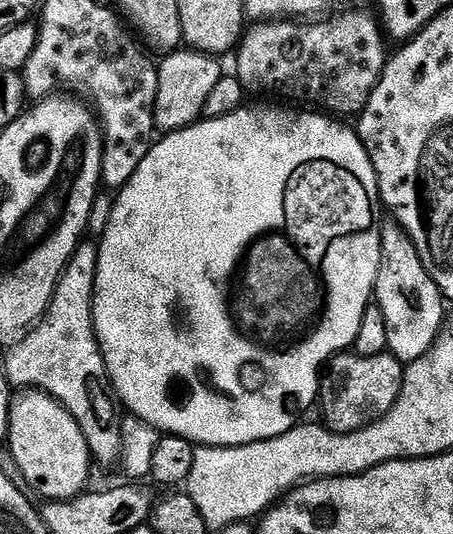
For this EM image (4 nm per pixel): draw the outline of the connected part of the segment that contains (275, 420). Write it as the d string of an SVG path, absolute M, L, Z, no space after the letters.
M244 105L244 106L242 106L242 107L240 107L240 108L239 108L239 110L237 110L237 111L234 111L234 113L233 113L233 114L231 114L231 115L226 115L226 116L225 116L225 117L221 117L221 118L220 118L220 119L208 119L208 120L206 120L206 121L200 121L200 122L198 122L198 123L196 123L196 124L194 124L194 125L192 125L192 126L190 126L190 127L182 127L182 128L181 128L181 130L179 130L179 131L173 131L173 132L170 132L170 134L168 134L168 135L167 135L167 136L166 136L166 137L163 137L163 140L161 140L161 141L160 141L160 143L159 143L159 140L158 140L158 142L156 142L156 143L155 143L155 144L154 144L154 146L152 146L152 149L151 149L151 152L149 152L149 153L148 153L148 155L147 155L147 156L145 156L145 158L144 158L144 159L143 159L143 160L142 160L142 161L141 161L141 165L140 165L140 166L139 166L139 168L138 168L138 169L136 169L136 171L135 171L135 172L134 172L134 173L133 173L133 177L132 177L132 178L131 178L131 180L129 180L129 182L127 182L127 183L126 183L126 184L125 184L125 185L124 185L124 186L123 186L123 187L122 187L122 189L121 189L121 190L120 190L120 191L119 191L119 192L118 192L118 195L119 195L119 200L117 200L117 201L116 201L116 203L115 203L115 208L113 208L113 209L112 209L112 211L111 211L111 216L109 216L109 217L108 217L108 219L107 219L107 228L105 228L105 229L104 229L104 231L103 231L103 240L101 240L101 241L100 241L100 240L98 240L98 243L97 243L97 246L98 246L98 249L99 249L99 264L98 264L98 265L97 265L97 273L96 273L96 274L95 274L95 302L94 302L94 304L93 304L93 306L94 306L94 308L95 308L95 338L96 338L96 339L98 339L98 340L99 340L99 349L100 349L100 351L102 351L102 353L103 353L103 360L104 360L104 361L105 361L105 365L106 365L106 366L107 366L107 376L108 376L108 377L109 377L109 378L111 378L111 385L112 385L112 388L113 388L113 390L114 390L114 392L115 392L115 394L116 394L116 396L117 396L117 398L118 398L118 400L119 400L119 402L120 402L120 404L122 404L122 406L123 406L123 407L124 407L124 408L126 408L126 410L127 410L127 407L128 407L128 409L129 409L129 410L131 410L131 411L128 411L128 412L130 412L130 414L131 414L131 415L132 415L132 416L134 416L134 418L136 418L136 419L138 419L138 420L140 420L140 421L142 421L142 422L143 422L143 423L144 423L144 424L146 424L146 426L147 426L147 427L148 427L148 428L151 428L151 429L154 429L154 430L155 430L155 431L156 431L156 432L159 432L159 433L166 433L166 434L167 434L167 435L168 435L168 436L179 436L179 437L181 437L181 438L185 438L185 439L188 439L188 440L190 440L190 441L191 441L191 443L193 443L193 444L195 444L195 445L202 445L202 446L204 446L204 447L243 447L243 446L244 446L244 445L245 445L245 444L247 444L247 443L256 443L256 442L257 442L257 441L261 441L261 440L262 440L262 439L272 439L272 438L273 438L273 437L277 437L277 436L278 436L278 435L280 435L280 434L281 434L281 433L285 433L285 432L286 432L286 431L288 431L288 430L289 430L289 428L290 428L290 427L293 427L293 426L296 426L296 424L298 424L298 423L299 423L299 422L300 422L300 419L299 419L299 414L301 414L301 413L302 413L302 411L307 411L307 410L309 410L309 409L310 409L310 407L311 407L311 402L313 402L313 401L314 401L314 399L315 399L315 402L316 402L316 400L318 400L318 399L319 399L319 398L320 398L320 395L321 395L321 375L320 375L320 379L319 379L319 370L321 370L321 369L322 369L322 367L323 367L323 370L324 370L324 368L326 368L326 367L327 367L327 366L328 366L328 364L330 364L330 362L331 362L331 360L332 360L332 358L333 358L333 357L334 357L334 356L336 356L336 355L338 355L338 354L340 354L340 353L343 353L343 352L346 352L346 351L347 351L347 350L348 350L348 349L351 349L351 348L354 348L354 345L355 345L355 338L356 338L356 337L357 337L357 329L361 329L361 317L365 317L365 309L366 309L366 308L367 308L367 304L368 304L368 303L370 303L370 302L372 302L372 299L373 299L373 296L374 296L374 294L375 294L375 282L376 282L376 281L377 281L377 273L378 273L378 272L379 272L379 266L380 266L380 265L381 265L381 237L382 237L382 236L383 236L383 223L382 223L382 222L381 222L381 218L380 218L380 219L379 219L379 211L380 211L380 212L381 212L381 200L380 200L380 198L379 198L379 182L378 182L378 181L377 181L377 173L376 173L376 172L375 172L375 170L374 170L374 169L373 169L373 165L372 165L372 164L371 164L371 158L370 158L370 157L369 157L369 153L368 153L368 152L367 152L367 151L366 151L366 150L365 150L365 149L364 149L364 148L363 148L363 143L362 143L362 142L361 142L361 141L360 141L360 139L359 139L359 137L358 137L358 134L356 134L356 132L355 132L355 131L354 131L354 130L352 130L352 128L351 128L351 131L350 131L350 129L349 129L349 128L347 128L347 127L342 127L342 125L341 125L341 124L339 124L339 123L342 123L342 122L339 122L339 121L336 121L336 120L335 120L335 119L334 119L334 118L331 118L331 117L328 117L328 116L327 116L327 115L326 115L326 114L323 114L323 113L316 113L316 112L315 112L315 111L314 111L314 110L311 110L311 111L290 111L290 109L289 109L289 108L287 108L287 107L250 107L250 105Z

